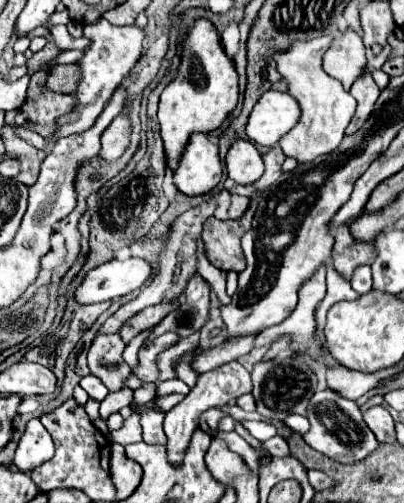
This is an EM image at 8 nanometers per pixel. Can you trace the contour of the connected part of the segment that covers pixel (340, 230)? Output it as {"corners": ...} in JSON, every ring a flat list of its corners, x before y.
{"corners":[[347,219,343,225,333,229,335,245,333,245,333,267,349,279,359,265,371,265,375,261,375,247,373,241,357,241,353,235,349,235,349,225,353,219]]}

